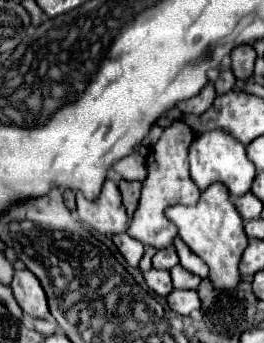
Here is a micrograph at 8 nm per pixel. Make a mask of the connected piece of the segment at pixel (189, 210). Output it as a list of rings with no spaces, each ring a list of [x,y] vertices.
[[[215,182],[201,192],[201,198],[193,206],[171,206],[165,210],[165,216],[177,226],[179,238],[201,256],[211,268],[211,282],[217,288],[235,288],[241,280],[239,260],[247,248],[247,234],[243,232],[243,218],[235,210],[225,184]]]

